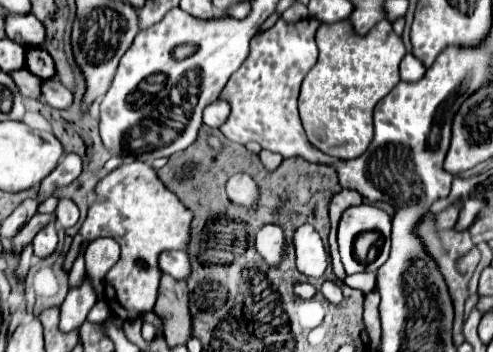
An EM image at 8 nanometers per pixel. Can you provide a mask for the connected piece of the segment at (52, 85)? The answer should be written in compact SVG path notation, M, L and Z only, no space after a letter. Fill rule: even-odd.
M56 77L42 79L40 81L40 91L42 91L44 101L54 109L66 109L72 103L72 91L66 89Z

